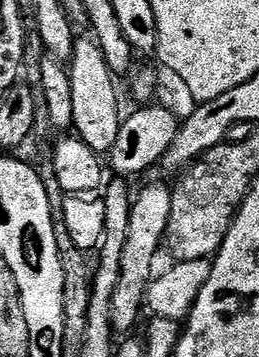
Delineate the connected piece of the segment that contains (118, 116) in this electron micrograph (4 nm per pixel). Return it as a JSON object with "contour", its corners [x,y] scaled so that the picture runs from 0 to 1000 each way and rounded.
{"contour":[[[347,104],[305,106],[290,118],[286,160],[266,168],[263,196],[278,227],[282,375],[371,431],[421,437],[432,406],[448,406],[448,381],[463,375],[479,331],[479,311],[456,303],[456,244],[440,235],[448,213],[409,179],[386,126]]]}

